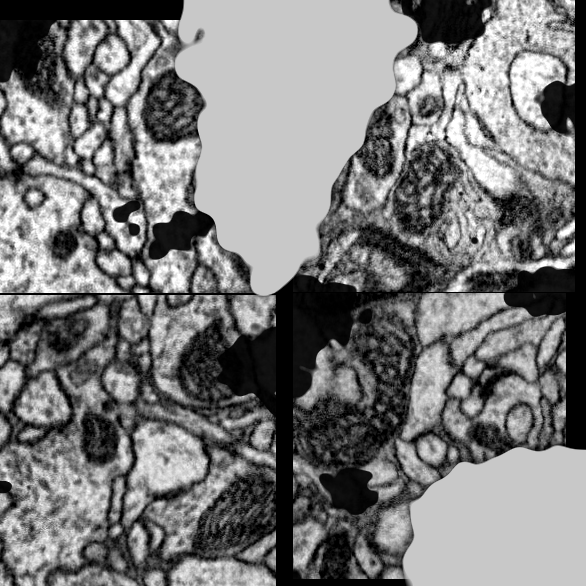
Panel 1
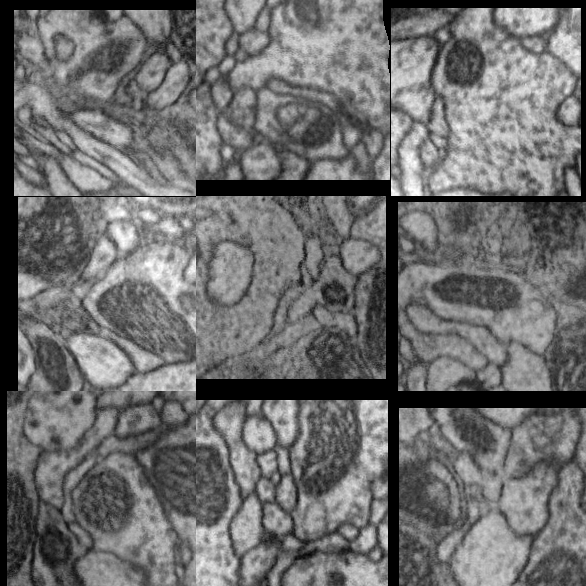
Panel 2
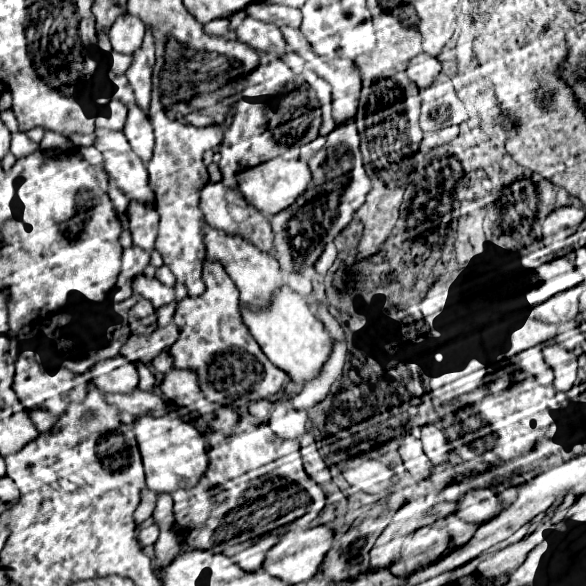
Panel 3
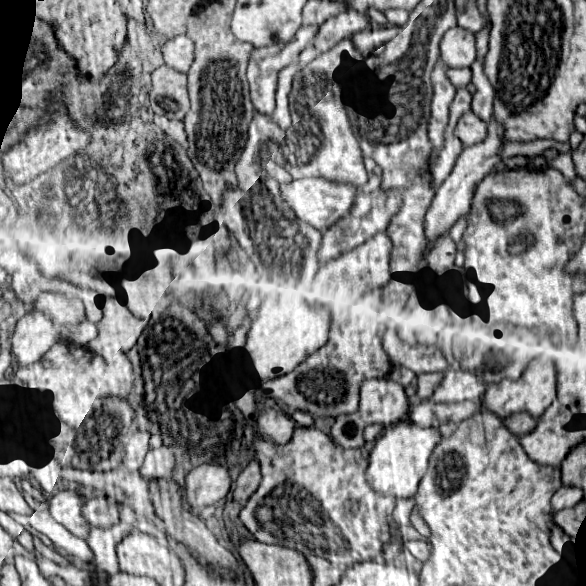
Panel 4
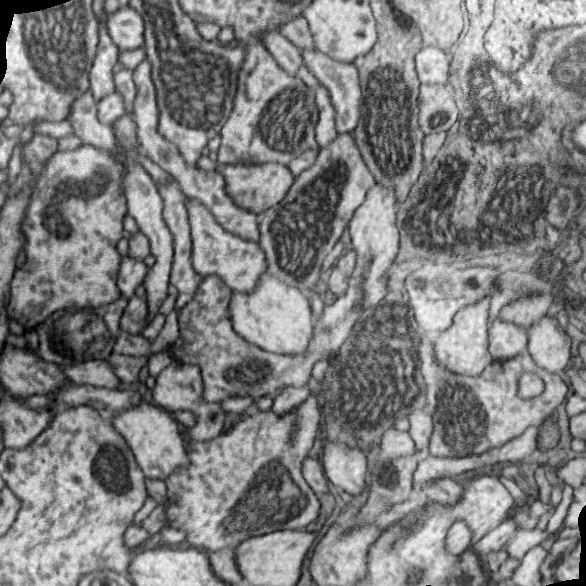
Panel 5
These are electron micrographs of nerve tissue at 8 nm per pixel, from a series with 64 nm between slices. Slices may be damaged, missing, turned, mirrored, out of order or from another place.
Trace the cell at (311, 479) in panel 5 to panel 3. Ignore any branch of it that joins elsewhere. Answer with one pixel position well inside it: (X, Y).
(316, 468)

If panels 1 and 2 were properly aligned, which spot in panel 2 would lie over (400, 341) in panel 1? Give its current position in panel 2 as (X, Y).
(563, 355)

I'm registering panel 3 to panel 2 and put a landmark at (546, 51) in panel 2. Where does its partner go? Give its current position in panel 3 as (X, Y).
(34, 435)

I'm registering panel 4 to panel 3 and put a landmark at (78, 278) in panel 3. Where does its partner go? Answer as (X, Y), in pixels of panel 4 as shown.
(506, 295)

